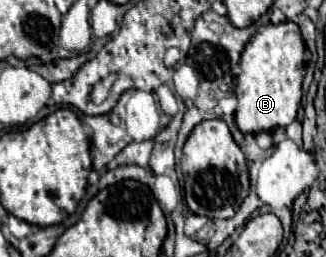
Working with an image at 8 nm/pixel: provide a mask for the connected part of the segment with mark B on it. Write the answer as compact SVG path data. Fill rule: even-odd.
M294 22L268 24L260 28L240 54L240 76L236 78L238 106L234 112L236 126L242 134L272 132L296 120L302 98L304 78L304 40Z

